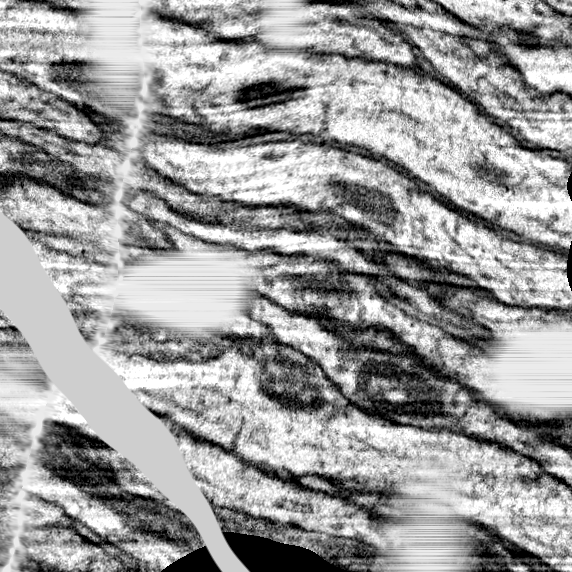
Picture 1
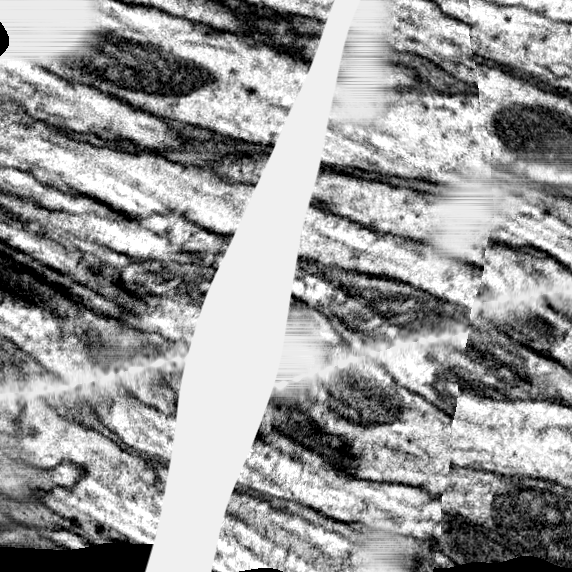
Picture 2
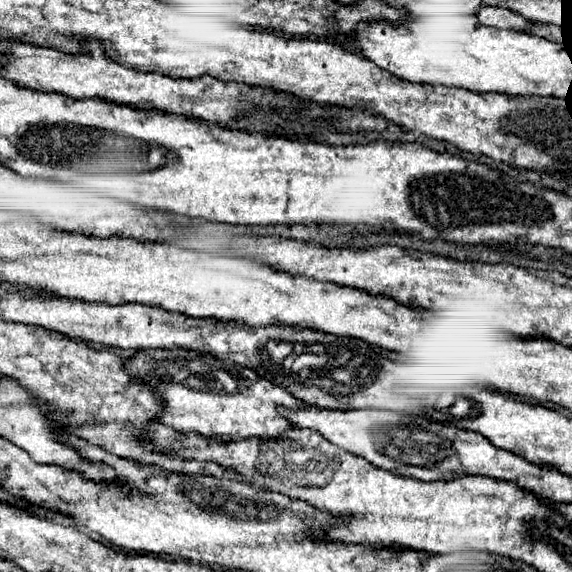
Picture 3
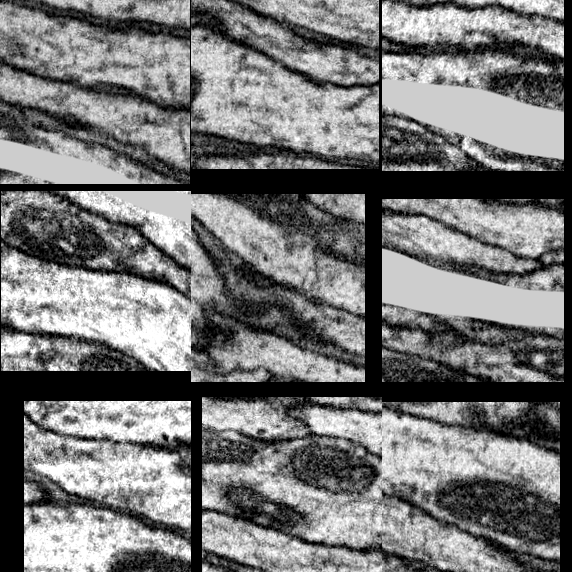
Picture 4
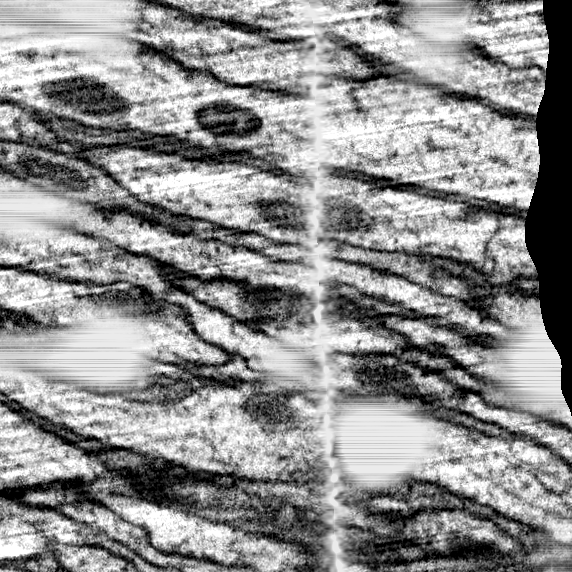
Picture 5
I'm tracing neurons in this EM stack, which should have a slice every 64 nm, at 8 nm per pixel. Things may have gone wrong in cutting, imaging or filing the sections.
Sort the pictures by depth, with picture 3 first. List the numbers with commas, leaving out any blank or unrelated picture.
3, 2, 4, 1, 5

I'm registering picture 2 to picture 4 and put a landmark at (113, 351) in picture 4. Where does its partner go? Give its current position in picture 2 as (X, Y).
(532, 481)

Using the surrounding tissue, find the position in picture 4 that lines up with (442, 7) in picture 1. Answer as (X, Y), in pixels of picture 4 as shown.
(84, 435)

